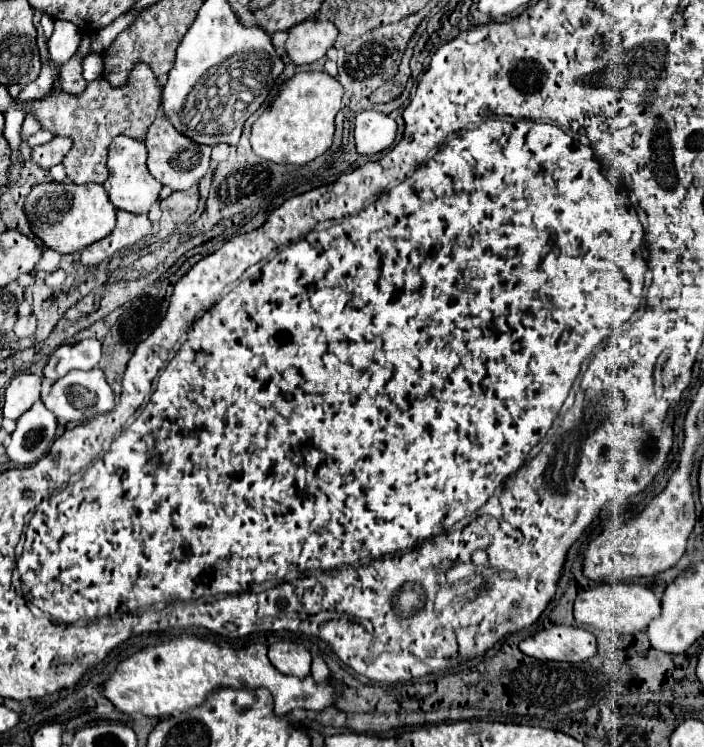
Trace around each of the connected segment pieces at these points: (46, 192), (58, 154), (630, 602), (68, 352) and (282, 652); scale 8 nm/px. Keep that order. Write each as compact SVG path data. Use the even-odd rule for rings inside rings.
M40 183L28 195L24 211L28 213L32 231L48 249L56 249L58 253L82 251L94 241L106 237L116 223L116 207L100 183Z
M54 137L50 143L32 149L32 163L38 165L40 169L50 169L62 163L70 147L72 147L72 141L68 137Z
M602 583L594 589L580 591L574 601L576 623L592 625L602 631L614 631L618 635L632 635L644 631L652 619L660 617L660 611L660 599L648 587L634 583Z
M84 339L74 345L58 347L44 367L44 377L56 381L72 369L94 369L100 361L100 347L102 343L98 339Z
M278 641L278 643L270 645L268 657L280 673L294 675L298 679L304 679L310 675L310 663L312 663L310 651L298 643Z

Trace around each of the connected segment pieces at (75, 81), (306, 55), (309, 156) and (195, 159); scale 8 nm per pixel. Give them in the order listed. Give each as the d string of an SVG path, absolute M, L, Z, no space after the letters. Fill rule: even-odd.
M84 37L72 61L62 65L62 91L64 93L70 93L70 95L84 93L88 81L82 77L82 61L88 51L90 51L90 37Z
M302 21L288 31L286 53L296 65L314 63L336 43L338 31L330 21Z
M324 71L296 73L284 83L270 111L264 111L252 125L252 149L266 161L280 165L306 165L332 147L334 117L340 111L342 87Z
M156 117L156 121L150 125L146 135L146 147L148 147L148 169L150 173L162 183L168 185L172 191L184 191L196 185L208 171L210 161L210 147L194 143L190 137L182 135L174 129L168 117Z

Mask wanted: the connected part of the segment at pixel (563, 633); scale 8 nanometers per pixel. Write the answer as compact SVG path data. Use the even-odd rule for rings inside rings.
M554 625L524 641L520 651L540 661L586 661L596 655L596 637L582 627Z

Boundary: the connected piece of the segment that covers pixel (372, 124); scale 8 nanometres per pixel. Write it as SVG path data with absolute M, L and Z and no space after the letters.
M360 111L354 119L354 137L360 155L374 155L390 147L396 139L396 133L396 119L382 111Z

